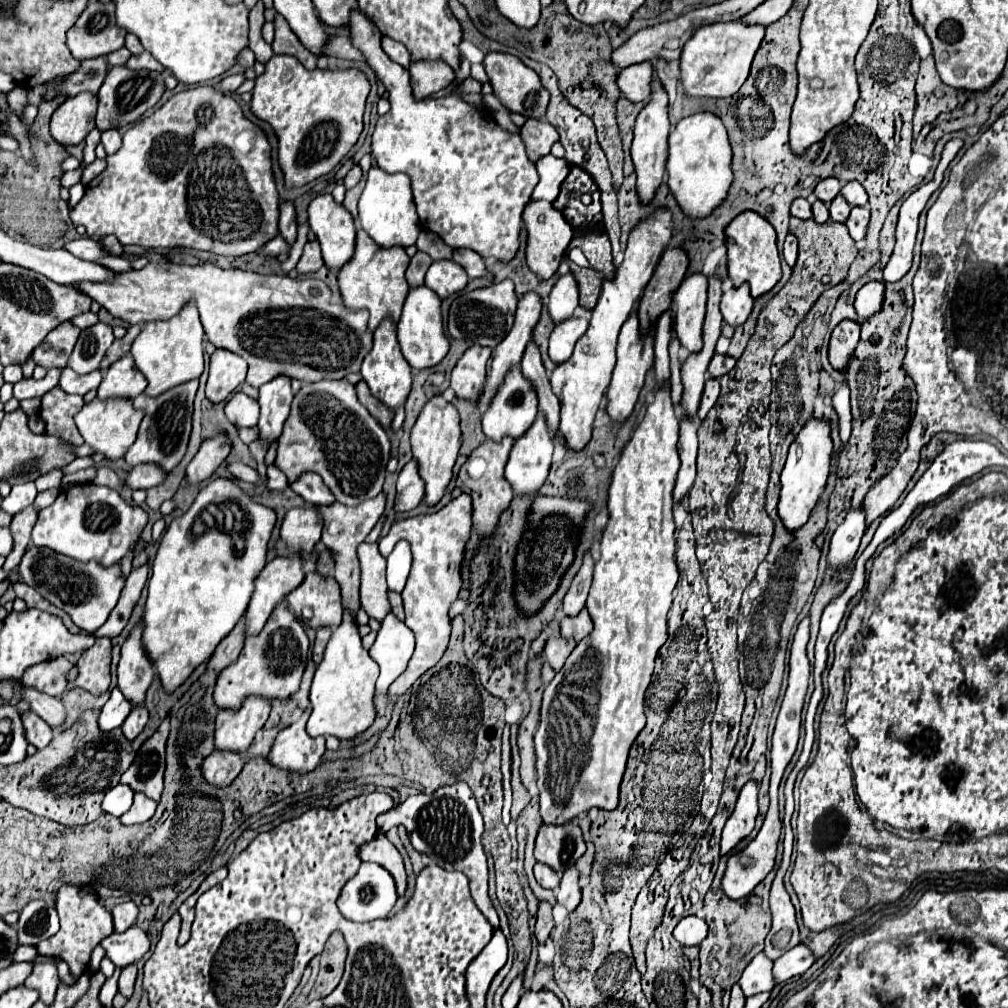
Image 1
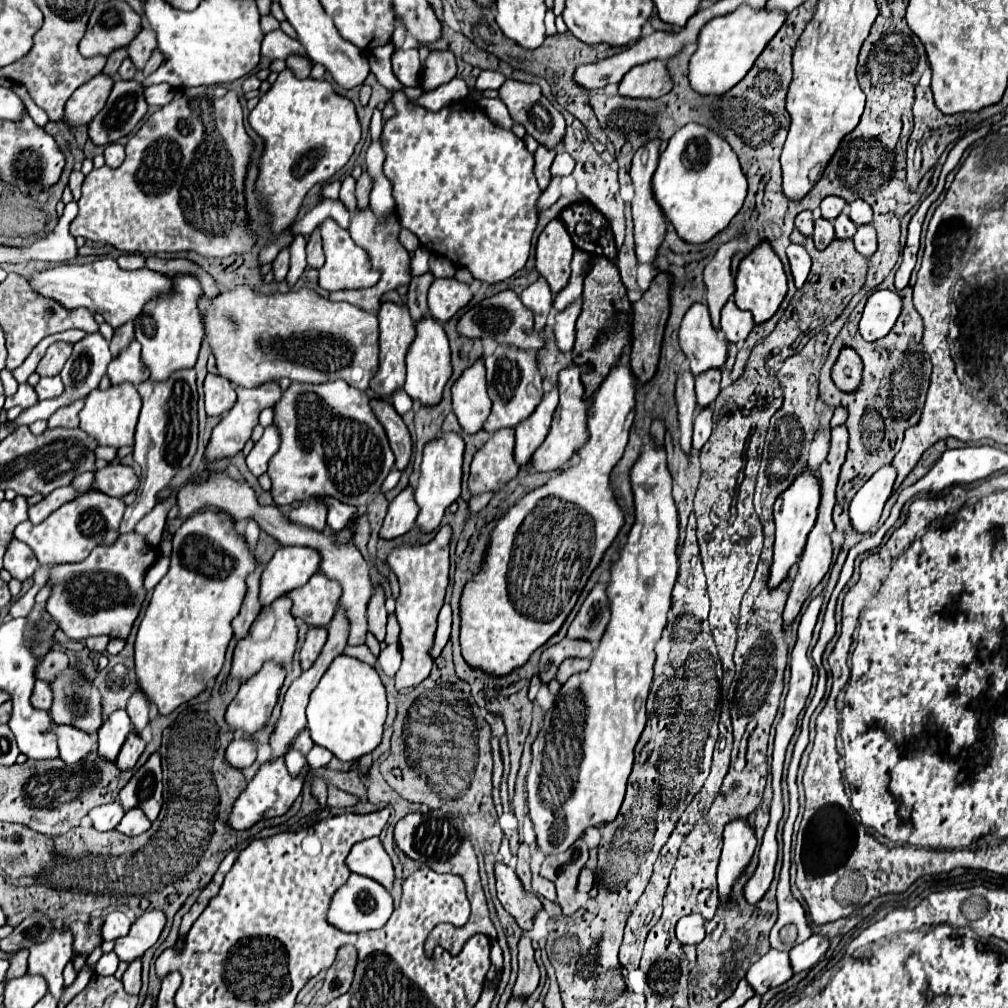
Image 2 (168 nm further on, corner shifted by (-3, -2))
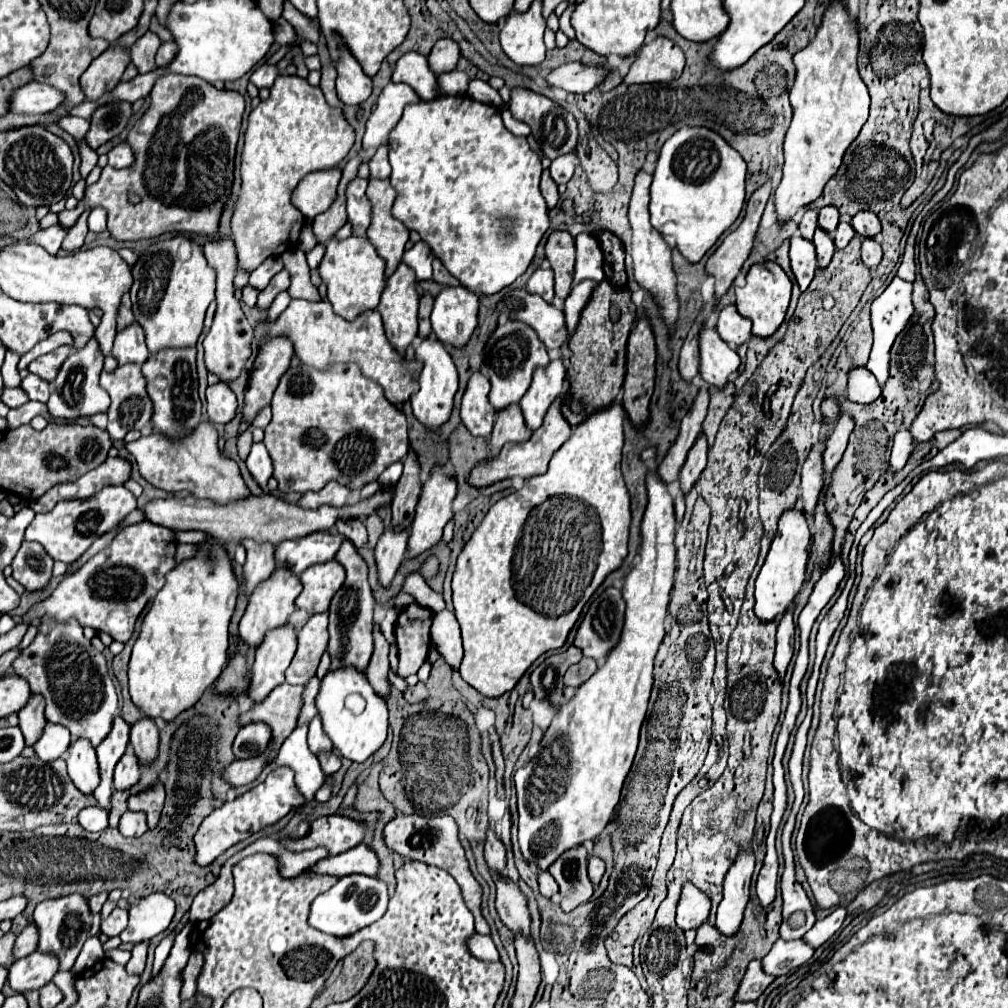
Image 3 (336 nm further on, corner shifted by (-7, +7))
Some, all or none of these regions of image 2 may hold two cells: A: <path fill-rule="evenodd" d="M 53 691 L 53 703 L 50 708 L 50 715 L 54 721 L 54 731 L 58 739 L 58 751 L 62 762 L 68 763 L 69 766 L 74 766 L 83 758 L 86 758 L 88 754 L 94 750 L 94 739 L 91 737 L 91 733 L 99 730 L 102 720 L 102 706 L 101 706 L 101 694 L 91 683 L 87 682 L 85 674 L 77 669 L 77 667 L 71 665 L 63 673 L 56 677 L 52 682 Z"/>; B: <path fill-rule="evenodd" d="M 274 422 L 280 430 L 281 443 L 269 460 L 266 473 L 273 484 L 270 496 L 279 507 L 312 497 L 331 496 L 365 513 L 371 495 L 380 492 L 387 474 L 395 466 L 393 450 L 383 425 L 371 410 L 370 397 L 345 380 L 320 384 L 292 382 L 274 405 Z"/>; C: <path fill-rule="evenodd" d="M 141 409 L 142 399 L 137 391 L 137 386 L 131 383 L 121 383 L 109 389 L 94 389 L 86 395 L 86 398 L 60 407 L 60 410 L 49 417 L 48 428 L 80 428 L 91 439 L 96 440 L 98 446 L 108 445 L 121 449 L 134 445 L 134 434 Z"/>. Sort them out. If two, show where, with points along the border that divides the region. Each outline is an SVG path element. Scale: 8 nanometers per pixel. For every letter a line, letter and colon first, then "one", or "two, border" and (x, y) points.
A: two, border (54, 724), (67, 723), (77, 726), (89, 734)
B: one
C: two, border (83, 399), (83, 406), (77, 413), (79, 427)

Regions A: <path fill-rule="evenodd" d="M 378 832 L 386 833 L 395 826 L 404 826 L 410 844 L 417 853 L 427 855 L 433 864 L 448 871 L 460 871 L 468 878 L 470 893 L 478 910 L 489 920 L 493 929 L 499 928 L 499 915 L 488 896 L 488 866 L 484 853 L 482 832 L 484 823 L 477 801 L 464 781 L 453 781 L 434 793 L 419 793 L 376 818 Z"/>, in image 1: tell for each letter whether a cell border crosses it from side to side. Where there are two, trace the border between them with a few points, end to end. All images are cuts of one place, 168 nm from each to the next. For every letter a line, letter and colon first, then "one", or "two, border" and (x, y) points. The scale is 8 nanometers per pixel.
A: one

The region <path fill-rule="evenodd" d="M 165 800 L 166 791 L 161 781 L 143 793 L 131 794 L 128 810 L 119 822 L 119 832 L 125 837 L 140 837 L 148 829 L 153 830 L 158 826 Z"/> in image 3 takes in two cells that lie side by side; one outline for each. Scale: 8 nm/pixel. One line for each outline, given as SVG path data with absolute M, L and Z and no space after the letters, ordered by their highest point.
M159 781L151 789L147 789L143 793L131 794L128 800L128 810L146 814L147 827L153 830L158 826L165 800L164 783Z
M126 810L118 827L119 832L125 837L140 837L148 830L146 814Z

